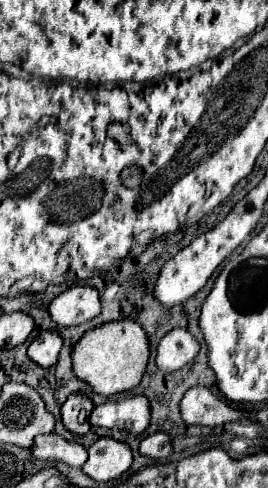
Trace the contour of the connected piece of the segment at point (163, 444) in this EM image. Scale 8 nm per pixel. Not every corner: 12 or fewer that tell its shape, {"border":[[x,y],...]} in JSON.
{"border":[[148,434],[140,442],[140,454],[166,458],[172,452],[172,436]]}

